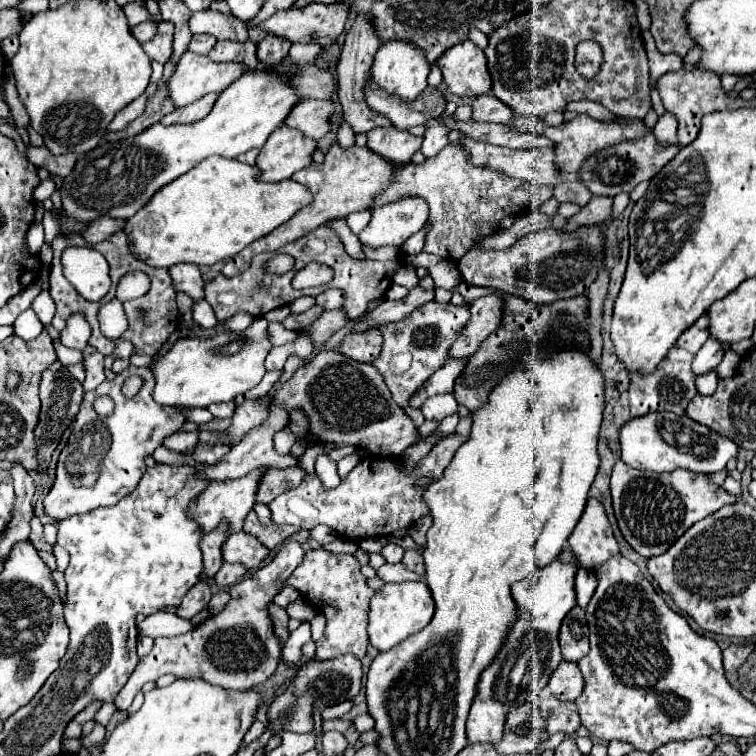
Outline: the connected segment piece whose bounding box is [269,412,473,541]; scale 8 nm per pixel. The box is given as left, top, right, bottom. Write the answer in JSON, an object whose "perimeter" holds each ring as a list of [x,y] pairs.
{"perimeter":[[[470,412],[467,417],[461,418],[454,433],[439,441],[411,475],[405,475],[401,471],[401,461],[367,455],[335,489],[325,491],[315,473],[305,476],[299,487],[281,493],[269,503],[273,521],[277,525],[297,525],[301,529],[313,529],[315,525],[323,523],[335,529],[337,535],[347,537],[351,541],[361,541],[365,537],[381,537],[381,535],[387,537],[401,527],[413,525],[423,515],[429,515],[429,509],[427,505],[423,505],[421,499],[425,487],[415,487],[415,481],[419,477],[431,477],[431,479],[441,477],[455,449],[468,439],[472,417],[473,413]]]}

